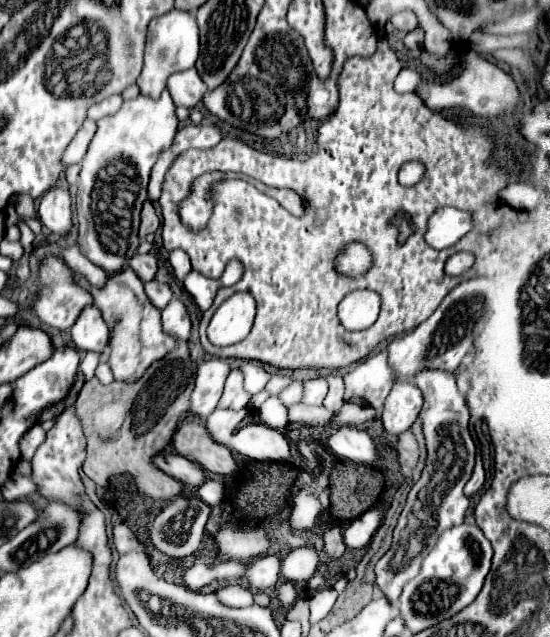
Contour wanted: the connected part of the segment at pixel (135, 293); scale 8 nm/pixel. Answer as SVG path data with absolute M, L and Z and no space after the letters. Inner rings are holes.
M124 268L122 272L108 276L108 280L102 288L96 288L90 282L86 282L86 278L76 270L72 270L72 278L80 288L84 288L86 292L92 294L94 304L100 308L106 324L110 326L112 352L110 352L108 364L110 364L116 380L122 380L128 384L138 382L154 362L162 360L168 352L174 350L176 338L168 336L162 330L160 310L152 302L148 302L148 296L144 294L144 288L142 288L142 280L136 276L136 272L132 268Z

